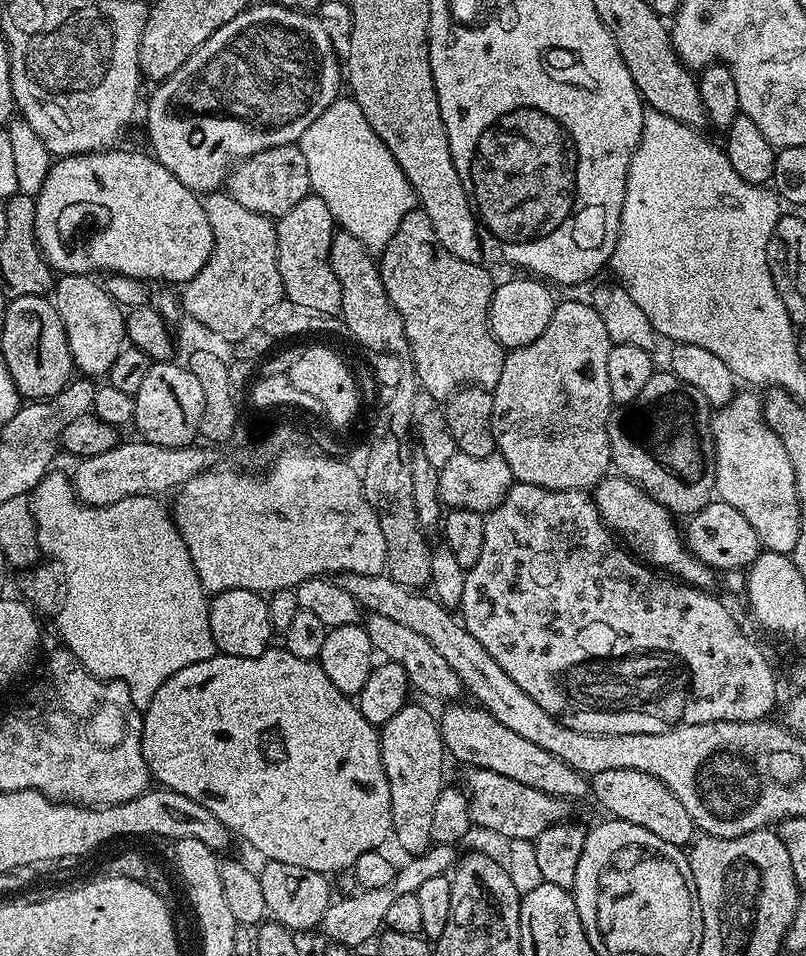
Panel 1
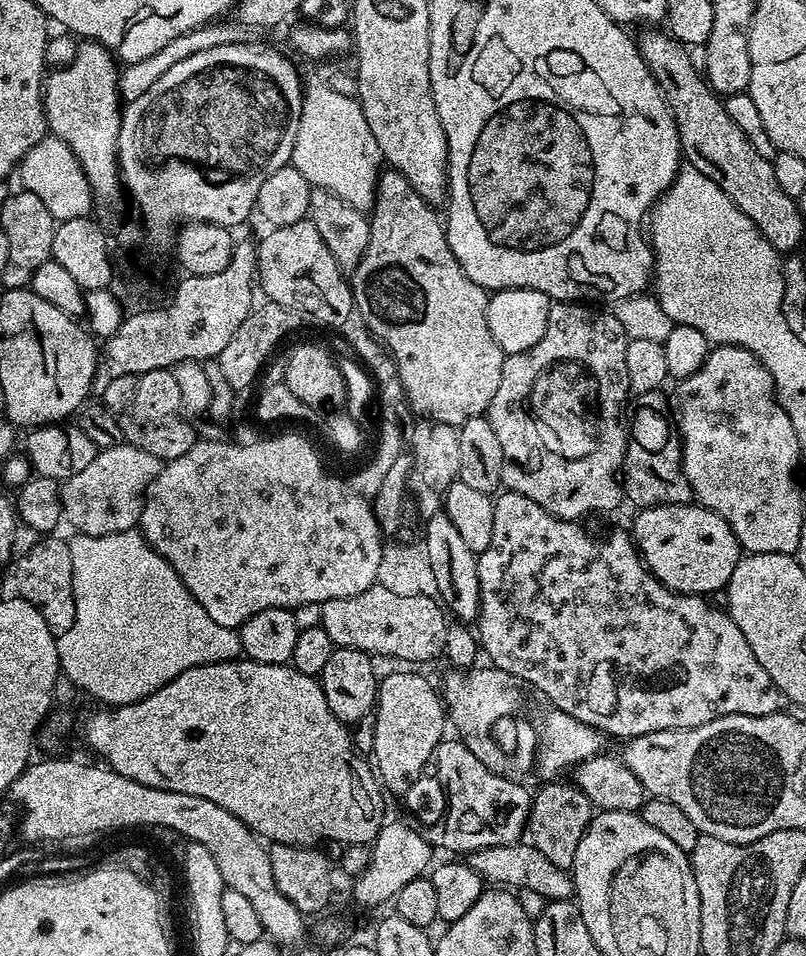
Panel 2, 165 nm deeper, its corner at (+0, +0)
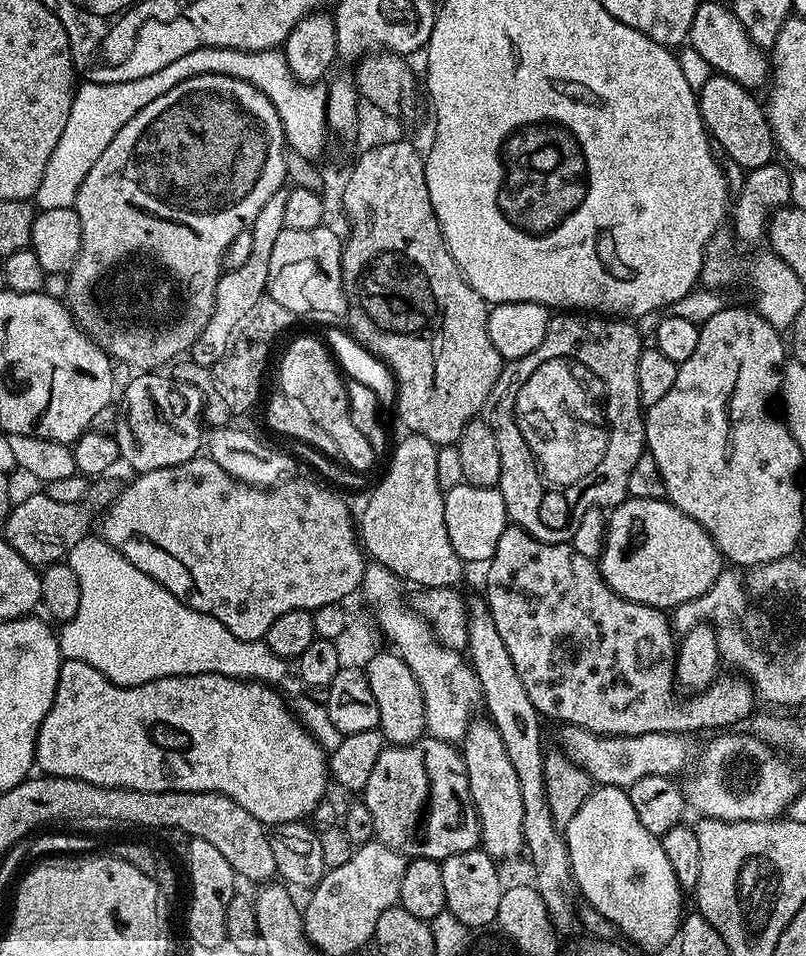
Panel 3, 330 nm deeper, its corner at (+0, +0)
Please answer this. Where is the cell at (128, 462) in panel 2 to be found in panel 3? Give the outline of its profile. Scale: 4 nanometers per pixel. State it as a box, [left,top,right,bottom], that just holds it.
[2,491,92,566]

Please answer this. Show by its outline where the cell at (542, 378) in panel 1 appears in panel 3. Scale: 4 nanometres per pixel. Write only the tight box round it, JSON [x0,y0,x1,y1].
[486,314,646,544]

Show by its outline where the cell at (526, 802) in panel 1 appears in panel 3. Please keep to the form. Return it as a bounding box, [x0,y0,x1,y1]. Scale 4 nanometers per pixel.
[416,734,480,862]

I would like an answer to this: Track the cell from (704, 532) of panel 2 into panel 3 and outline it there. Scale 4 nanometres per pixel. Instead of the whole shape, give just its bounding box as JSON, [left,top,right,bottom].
[598,498,726,610]

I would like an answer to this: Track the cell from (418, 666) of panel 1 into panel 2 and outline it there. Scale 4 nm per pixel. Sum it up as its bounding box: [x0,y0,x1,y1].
[442,666,605,786]

